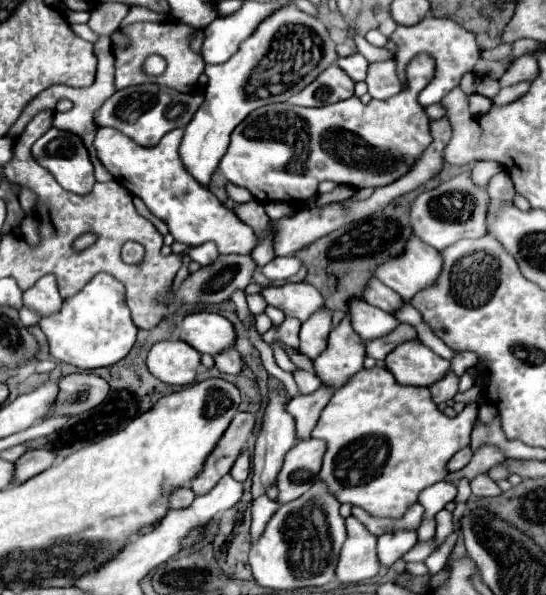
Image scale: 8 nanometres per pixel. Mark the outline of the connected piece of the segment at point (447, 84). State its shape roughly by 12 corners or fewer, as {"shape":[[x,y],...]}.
{"shape":[[450,18],[398,26],[398,78],[418,52],[436,60],[436,76],[418,94],[438,104],[480,58],[476,36]]}

